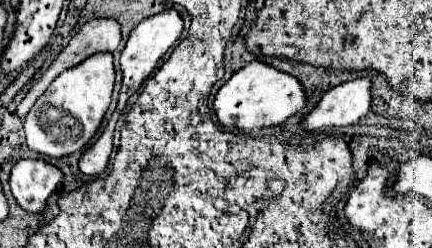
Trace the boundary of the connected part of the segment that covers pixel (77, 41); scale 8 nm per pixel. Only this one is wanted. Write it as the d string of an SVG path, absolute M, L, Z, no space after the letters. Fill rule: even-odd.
M94 18L94 20L88 20L88 22L80 28L80 32L70 40L70 44L58 54L58 58L48 66L48 70L46 70L46 72L36 80L36 84L28 90L28 94L24 96L24 100L18 104L16 114L18 114L20 118L24 118L24 116L30 112L30 108L34 106L34 102L46 92L46 88L50 86L50 82L52 82L60 72L64 72L64 70L68 70L68 68L80 64L82 60L86 60L88 56L92 56L92 54L96 54L96 52L114 52L114 50L118 48L118 44L120 44L120 24L118 24L114 18Z

